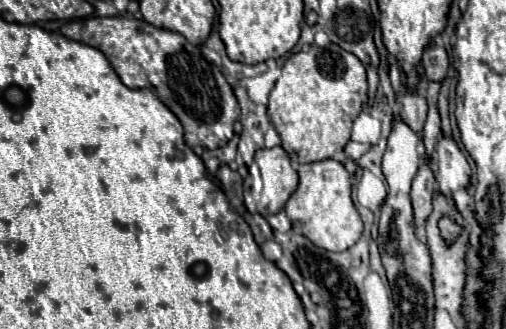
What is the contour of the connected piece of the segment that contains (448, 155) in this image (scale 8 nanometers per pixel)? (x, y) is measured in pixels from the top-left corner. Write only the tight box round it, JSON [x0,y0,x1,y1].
[437,137,471,197]

